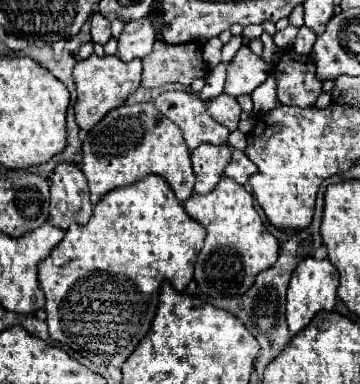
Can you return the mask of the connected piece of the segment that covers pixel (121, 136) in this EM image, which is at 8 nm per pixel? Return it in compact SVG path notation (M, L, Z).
M153 103L121 105L107 113L87 135L83 143L83 175L89 181L91 203L97 203L105 193L141 181L145 175L163 177L177 199L185 203L193 193L195 173L191 169L189 149L181 129L173 125Z

